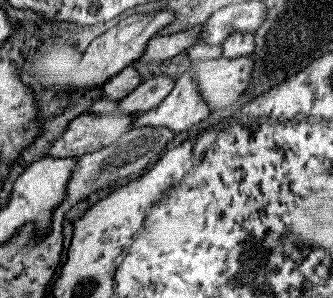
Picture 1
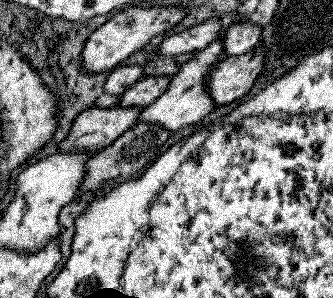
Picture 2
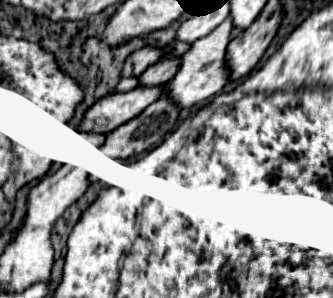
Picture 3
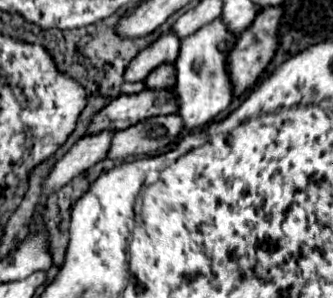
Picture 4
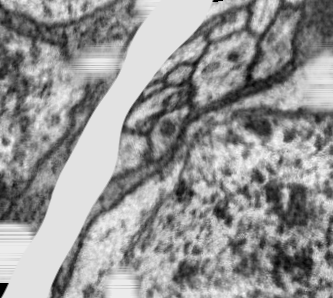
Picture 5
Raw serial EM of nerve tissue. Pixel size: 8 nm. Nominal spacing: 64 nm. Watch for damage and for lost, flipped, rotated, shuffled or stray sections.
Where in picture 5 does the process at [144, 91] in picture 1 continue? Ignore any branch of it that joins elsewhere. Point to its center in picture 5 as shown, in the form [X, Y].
[178, 76]

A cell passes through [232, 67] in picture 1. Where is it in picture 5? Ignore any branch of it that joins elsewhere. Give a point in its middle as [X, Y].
[276, 48]

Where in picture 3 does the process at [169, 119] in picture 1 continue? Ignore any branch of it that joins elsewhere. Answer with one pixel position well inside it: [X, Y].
[201, 78]

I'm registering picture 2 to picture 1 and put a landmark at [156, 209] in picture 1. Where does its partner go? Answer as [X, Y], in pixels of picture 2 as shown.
[156, 210]

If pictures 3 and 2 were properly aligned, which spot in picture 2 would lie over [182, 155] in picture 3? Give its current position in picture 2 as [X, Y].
[177, 170]

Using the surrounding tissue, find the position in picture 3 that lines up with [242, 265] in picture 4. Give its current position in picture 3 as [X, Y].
[229, 277]

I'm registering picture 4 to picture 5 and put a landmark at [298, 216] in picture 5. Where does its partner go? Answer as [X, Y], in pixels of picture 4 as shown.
[287, 211]

